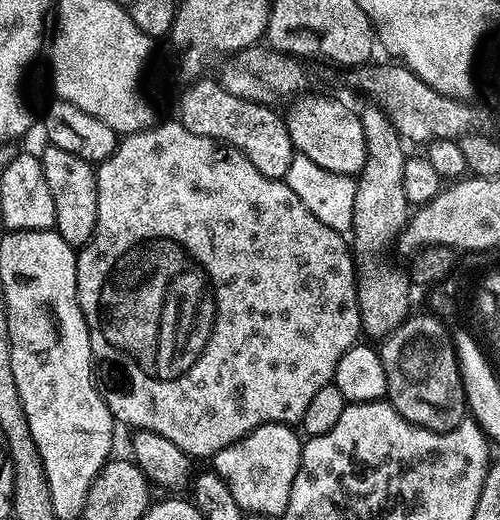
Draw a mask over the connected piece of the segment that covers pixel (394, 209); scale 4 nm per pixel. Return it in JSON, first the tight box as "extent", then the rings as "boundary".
{"extent":[351,105,411,341],"boundary":[[[375,105],[366,108],[360,114],[364,129],[365,161],[356,178],[351,250],[357,268],[357,304],[361,314],[361,329],[366,336],[370,335],[370,340],[381,341],[411,314],[411,280],[402,268],[400,271],[392,267],[385,256],[385,250],[398,242],[405,224],[409,222],[411,204],[403,189],[403,169],[407,158],[407,153],[403,151],[404,140],[381,110]]]}

